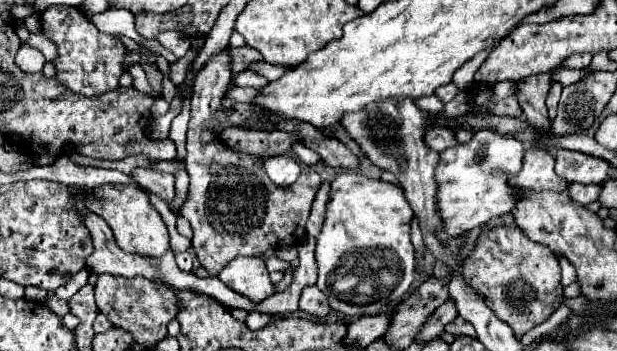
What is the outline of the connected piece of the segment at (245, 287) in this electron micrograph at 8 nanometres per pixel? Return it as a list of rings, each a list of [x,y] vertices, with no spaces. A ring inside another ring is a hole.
[[[243,256],[231,260],[217,278],[223,280],[223,284],[227,284],[231,290],[251,298],[253,302],[259,302],[275,292],[265,260],[259,256]]]

